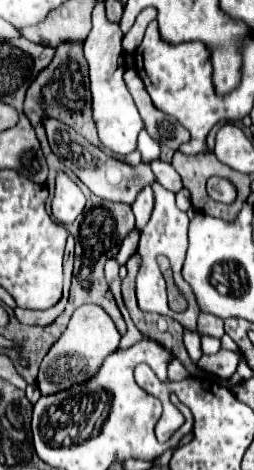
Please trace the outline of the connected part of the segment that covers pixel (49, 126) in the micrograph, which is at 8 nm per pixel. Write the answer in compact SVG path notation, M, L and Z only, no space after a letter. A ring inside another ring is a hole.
M48 118L44 122L44 128L46 128L46 134L48 134L48 140L50 140L50 146L52 146L54 154L60 156L62 164L66 168L70 168L78 178L82 178L82 182L100 198L114 200L114 202L124 202L124 204L134 204L138 192L146 186L146 182L150 178L156 180L156 176L154 176L154 172L148 164L140 162L138 166L130 166L126 162L120 162L120 160L108 156L106 152L102 152L100 148L92 146L74 128L70 128L68 124L62 124L60 120ZM138 172L140 172L140 178L138 178Z

